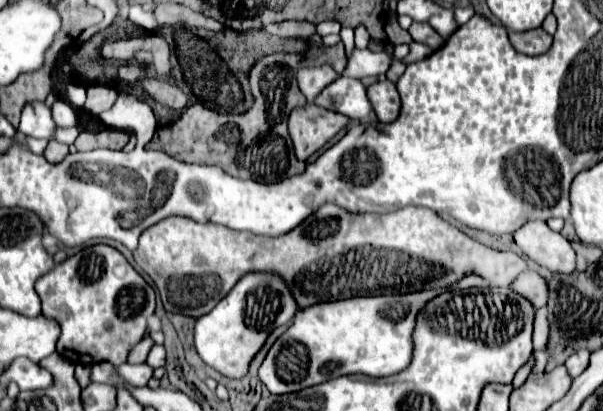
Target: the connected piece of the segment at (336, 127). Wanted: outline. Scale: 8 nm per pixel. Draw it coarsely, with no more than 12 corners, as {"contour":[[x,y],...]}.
{"contour":[[314,103],[292,109],[288,131],[306,161],[348,117]]}

